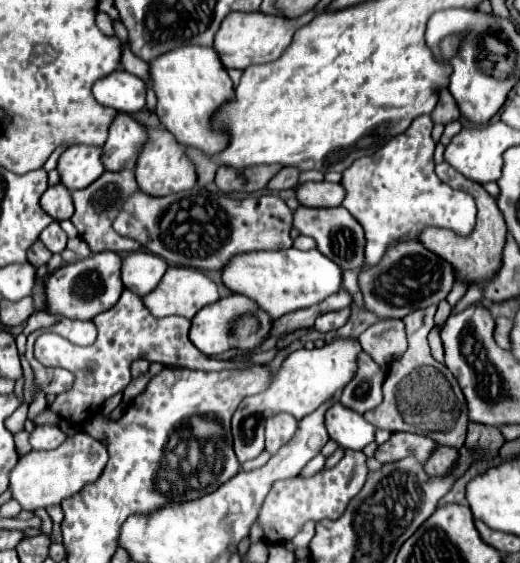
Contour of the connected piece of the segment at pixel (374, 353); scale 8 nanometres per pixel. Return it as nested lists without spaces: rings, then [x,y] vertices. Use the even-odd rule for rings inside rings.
[[[383,319],[371,325],[363,335],[359,335],[359,343],[367,355],[387,371],[395,359],[403,355],[407,349],[405,325],[401,319]]]

